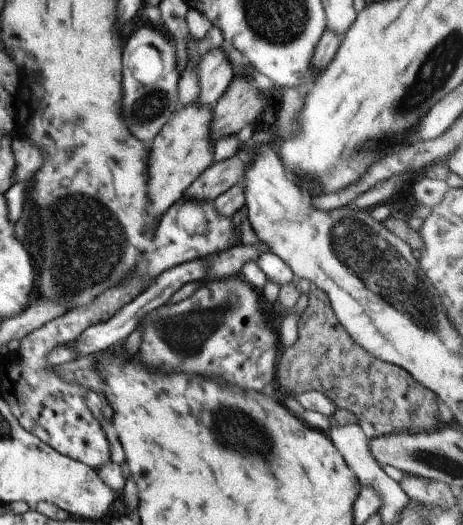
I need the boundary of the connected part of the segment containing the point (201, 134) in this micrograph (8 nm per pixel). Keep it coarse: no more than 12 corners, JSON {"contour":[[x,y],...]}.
{"contour":[[179,107],[148,155],[160,220],[213,164],[212,108]]}

